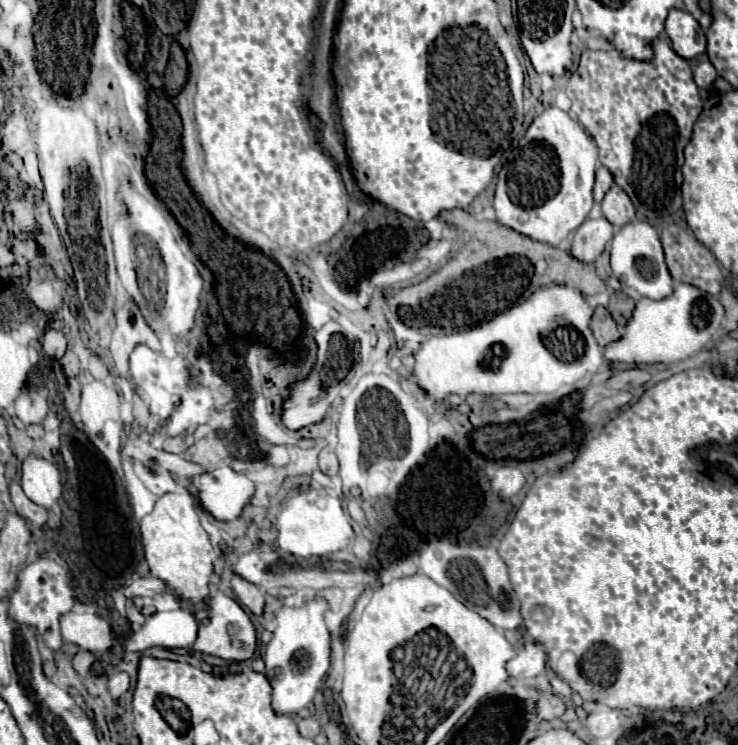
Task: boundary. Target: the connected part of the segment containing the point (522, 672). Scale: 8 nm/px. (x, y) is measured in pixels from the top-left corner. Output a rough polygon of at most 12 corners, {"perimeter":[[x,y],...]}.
{"perimeter":[[524,643],[506,665],[510,677],[528,679],[544,673],[546,651]]}

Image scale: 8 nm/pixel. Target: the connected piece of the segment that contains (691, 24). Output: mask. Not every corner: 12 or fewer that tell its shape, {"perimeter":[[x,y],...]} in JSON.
{"perimeter":[[684,9],[666,17],[672,49],[684,59],[706,51],[706,35]]}

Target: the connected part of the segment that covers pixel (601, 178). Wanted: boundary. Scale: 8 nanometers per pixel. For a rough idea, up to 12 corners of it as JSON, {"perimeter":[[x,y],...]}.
{"perimeter":[[600,165],[596,169],[594,203],[600,203],[612,187],[612,173]]}

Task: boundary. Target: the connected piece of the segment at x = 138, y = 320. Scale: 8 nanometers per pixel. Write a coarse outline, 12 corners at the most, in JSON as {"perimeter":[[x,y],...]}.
{"perimeter":[[134,301],[116,311],[110,353],[130,381],[128,357],[136,345],[160,351]]}

